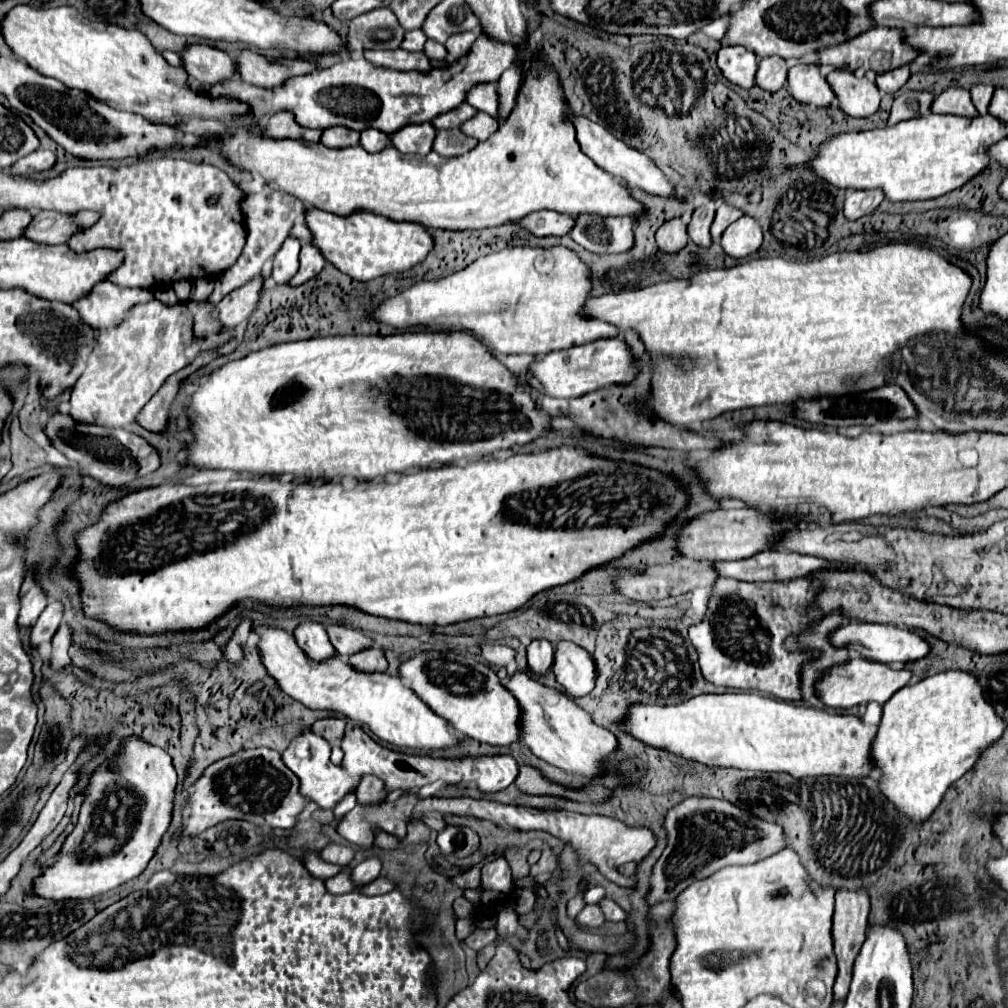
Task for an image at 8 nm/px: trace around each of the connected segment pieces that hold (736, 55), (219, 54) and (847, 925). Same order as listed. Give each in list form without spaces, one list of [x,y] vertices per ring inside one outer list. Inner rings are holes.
[[[727,45],[719,49],[717,65],[723,71],[723,75],[739,87],[753,87],[755,85],[755,73],[757,73],[757,55],[741,45]]]
[[[189,43],[181,53],[183,69],[193,83],[215,85],[221,79],[231,79],[235,73],[235,61],[221,49]]]
[[[859,889],[859,891],[837,891],[835,895],[835,913],[833,913],[833,941],[835,941],[835,955],[839,963],[839,975],[835,981],[835,1001],[845,999],[849,993],[849,983],[851,983],[851,973],[853,973],[853,961],[861,949],[861,943],[867,937],[867,917],[869,917],[869,893]]]

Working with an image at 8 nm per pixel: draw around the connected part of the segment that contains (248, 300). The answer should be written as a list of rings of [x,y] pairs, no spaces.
[[[263,277],[249,281],[247,285],[235,289],[229,293],[219,305],[217,305],[217,319],[223,327],[237,327],[239,323],[247,321],[247,317],[255,311],[261,293],[263,293]]]

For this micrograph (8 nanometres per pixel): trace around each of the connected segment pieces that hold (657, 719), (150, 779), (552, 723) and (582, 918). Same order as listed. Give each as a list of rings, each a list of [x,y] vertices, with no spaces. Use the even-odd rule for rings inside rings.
[[[755,693],[697,695],[669,707],[633,705],[625,723],[621,723],[621,731],[713,767],[783,771],[797,779],[819,775],[867,777],[875,769],[871,743],[877,725],[867,725],[857,715],[827,713]]]
[[[131,737],[123,745],[117,767],[103,765],[91,777],[77,829],[63,843],[61,859],[37,877],[33,893],[45,899],[89,899],[139,877],[171,825],[175,787],[177,773],[171,757],[163,749]],[[97,813],[105,813],[109,823],[103,823]]]
[[[515,671],[507,685],[511,695],[521,707],[519,717],[519,739],[541,759],[557,765],[569,773],[599,775],[605,757],[615,749],[617,739],[611,731],[593,723],[591,715],[581,709],[573,697],[559,689],[545,687],[535,681],[529,671]]]
[[[587,905],[579,915],[577,915],[577,923],[583,927],[583,929],[593,929],[593,927],[599,927],[603,925],[605,917],[603,917],[603,911],[599,905]]]

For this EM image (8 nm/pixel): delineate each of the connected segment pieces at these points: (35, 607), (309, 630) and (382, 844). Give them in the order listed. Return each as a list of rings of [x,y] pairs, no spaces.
[[[33,569],[27,571],[23,587],[21,587],[21,613],[19,613],[19,623],[21,627],[29,627],[33,625],[33,621],[41,615],[41,611],[45,609],[47,595],[43,593],[41,585],[35,581],[33,577]]]
[[[301,621],[299,627],[295,629],[295,639],[297,639],[297,645],[311,659],[321,661],[321,659],[327,659],[329,655],[335,655],[325,627],[317,621]]]
[[[375,831],[375,841],[373,841],[375,847],[383,849],[383,851],[393,851],[393,849],[399,849],[401,847],[401,841],[395,837],[395,835],[389,835],[385,831]]]

